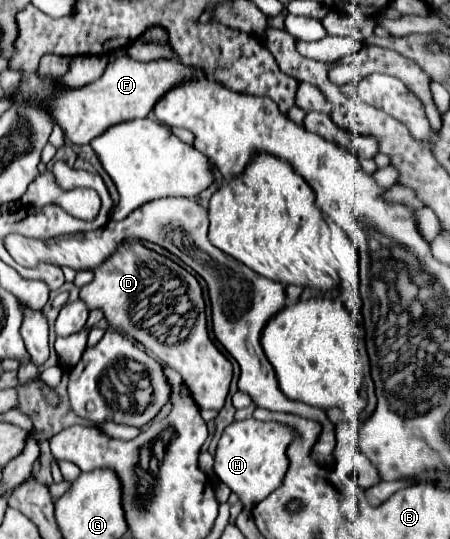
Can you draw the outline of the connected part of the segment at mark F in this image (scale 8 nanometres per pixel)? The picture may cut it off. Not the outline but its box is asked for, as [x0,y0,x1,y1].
[17,56,207,144]

